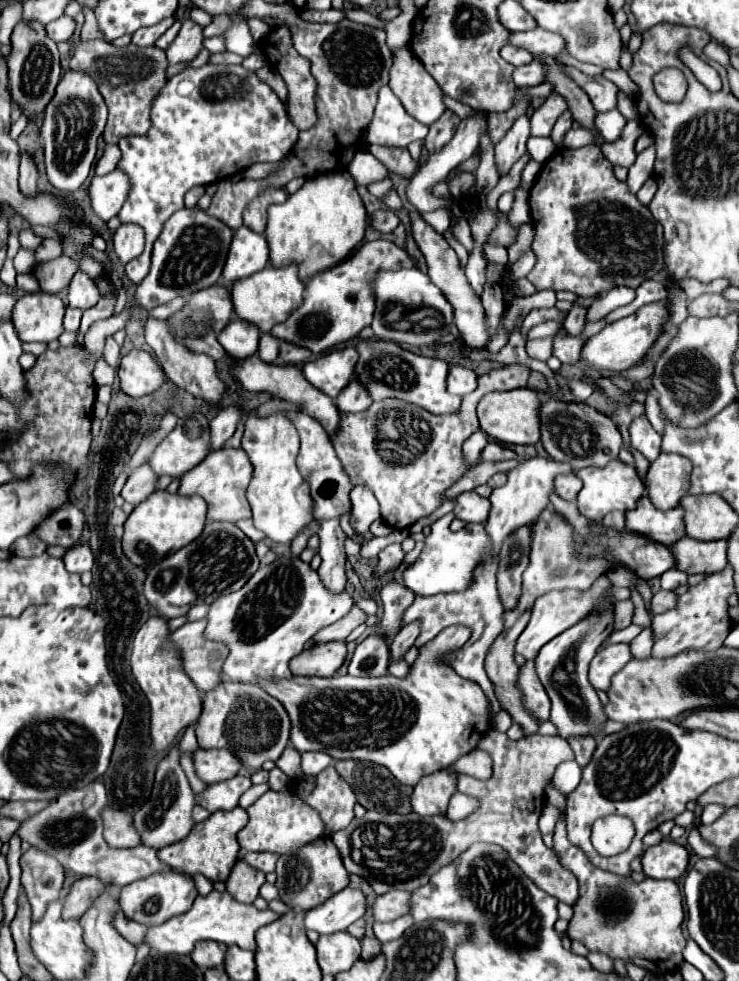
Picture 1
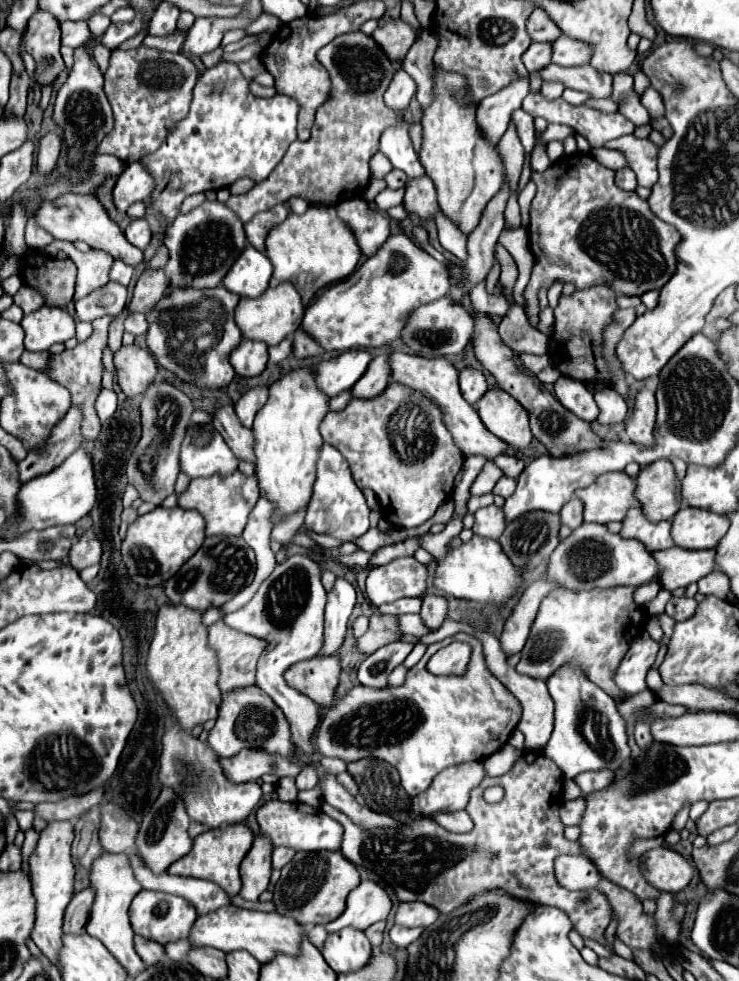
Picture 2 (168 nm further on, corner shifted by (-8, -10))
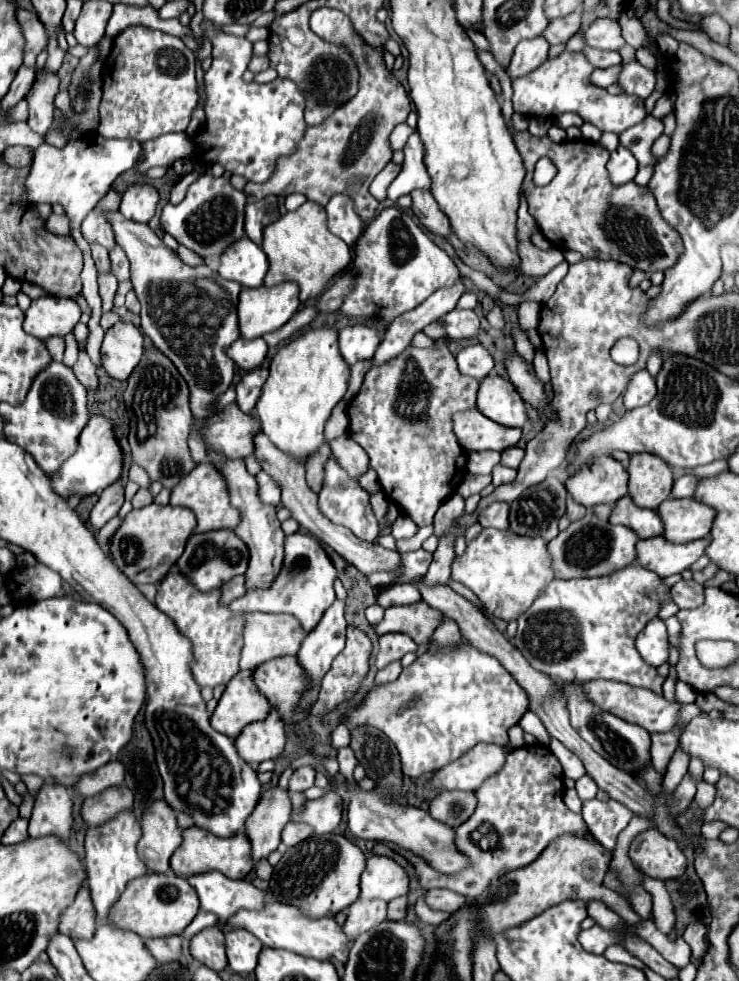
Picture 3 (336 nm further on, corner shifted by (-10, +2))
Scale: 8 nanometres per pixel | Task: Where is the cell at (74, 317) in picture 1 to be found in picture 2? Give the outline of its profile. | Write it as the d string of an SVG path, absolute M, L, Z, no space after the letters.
M109 281L105 287L91 291L85 299L75 303L81 321L95 321L105 315L117 315L127 303L127 287Z

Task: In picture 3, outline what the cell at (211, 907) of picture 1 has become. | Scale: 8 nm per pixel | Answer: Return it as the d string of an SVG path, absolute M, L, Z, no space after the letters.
M267 901L261 909L253 909L253 911L239 909L235 915L227 917L227 921L221 923L221 927L229 927L231 931L245 929L253 933L265 947L287 949L287 951L293 951L305 957L315 957L315 959L331 959L335 951L349 949L351 945L347 943L347 939L343 939L343 931L339 931L339 925L331 917L313 919L313 917L303 915L297 907L277 903L277 901Z

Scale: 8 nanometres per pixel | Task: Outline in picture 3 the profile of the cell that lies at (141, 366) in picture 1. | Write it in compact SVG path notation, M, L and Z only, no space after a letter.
M117 323L105 331L101 359L107 375L127 381L143 357L143 333L131 323Z

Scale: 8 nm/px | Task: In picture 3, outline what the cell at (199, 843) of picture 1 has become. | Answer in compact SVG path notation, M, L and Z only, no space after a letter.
M197 825L189 827L183 831L183 843L171 857L171 869L181 877L217 869L229 879L247 879L249 871L253 869L249 839L247 839L247 835L241 835L241 833L235 833L231 837L217 837L217 835L209 833L207 829L199 829Z

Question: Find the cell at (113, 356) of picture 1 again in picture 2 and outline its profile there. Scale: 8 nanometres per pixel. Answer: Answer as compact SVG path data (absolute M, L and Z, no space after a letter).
M125 309L113 319L113 323L109 325L109 347L111 351L117 351L121 347L121 337L123 337L123 321L127 319Z

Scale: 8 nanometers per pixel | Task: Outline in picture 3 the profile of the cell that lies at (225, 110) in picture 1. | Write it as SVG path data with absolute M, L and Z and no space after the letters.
M203 21L203 31L209 33L213 43L213 65L205 73L207 119L193 137L195 161L205 165L219 163L229 173L263 183L271 177L277 157L293 153L297 141L303 137L305 97L289 79L275 79L265 85L245 83L243 73L253 53L251 43L245 37L219 33L215 25L207 21Z

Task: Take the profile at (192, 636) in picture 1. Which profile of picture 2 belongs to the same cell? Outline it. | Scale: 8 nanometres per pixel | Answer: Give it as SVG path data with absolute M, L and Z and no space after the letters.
M217 621L209 627L209 645L219 657L221 691L253 685L257 659L261 657L261 651L265 651L263 639L233 631L231 627L225 627L223 621Z

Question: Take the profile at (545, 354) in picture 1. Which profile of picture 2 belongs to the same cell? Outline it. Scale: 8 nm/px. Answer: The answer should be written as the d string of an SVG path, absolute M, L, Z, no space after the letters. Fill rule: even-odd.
M389 383L389 387L387 387L377 399L351 399L351 403L347 405L347 409L343 409L343 411L339 411L339 413L333 413L333 411L331 411L331 413L323 419L323 423L321 423L321 437L323 437L325 443L337 447L337 451L341 451L341 455L347 459L355 483L357 483L359 487L369 487L369 489L375 491L375 495L377 495L377 499L379 499L379 505L381 505L381 513L383 513L383 517L389 521L389 525L401 527L401 529L419 527L419 525L423 525L425 521L429 521L429 519L435 515L437 507L439 507L443 501L447 501L447 499L451 497L451 489L453 489L455 477L457 477L457 473L459 473L461 467L463 467L463 453L455 447L453 437L449 435L447 427L443 427L439 407L437 407L431 399L427 399L425 395L421 395L421 391L409 391L409 387L401 387L401 383ZM391 433L397 433L397 443L405 443L405 457L411 457L411 459L401 459L401 457L399 457L399 451L395 449L393 439L391 439Z

